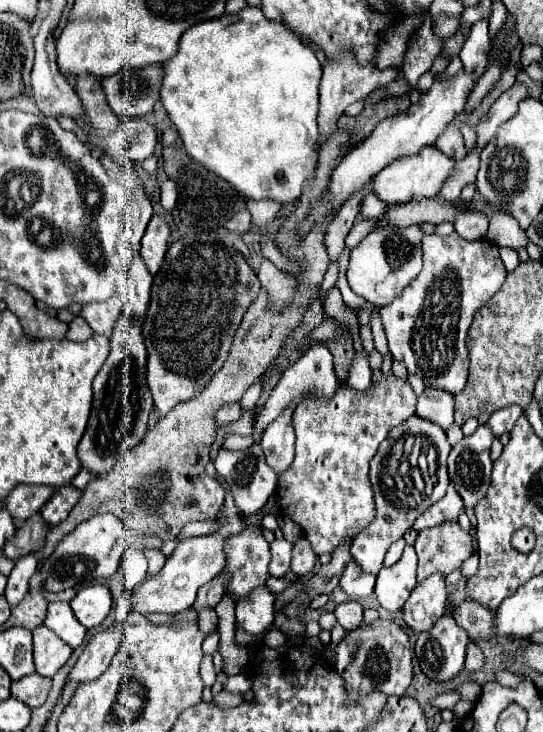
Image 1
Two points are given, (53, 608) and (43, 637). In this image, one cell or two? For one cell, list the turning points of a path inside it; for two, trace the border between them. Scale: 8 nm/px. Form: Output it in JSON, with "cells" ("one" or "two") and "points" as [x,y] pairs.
{"cells":"two","points":[[44,624],[73,650]]}

